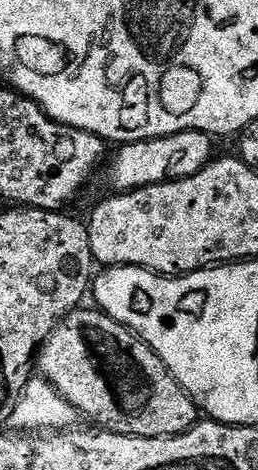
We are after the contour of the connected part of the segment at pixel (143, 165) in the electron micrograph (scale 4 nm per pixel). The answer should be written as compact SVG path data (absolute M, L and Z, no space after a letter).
M179 132L175 136L164 136L157 140L138 140L132 144L124 144L118 149L111 160L111 180L115 183L114 191L132 192L135 188L144 188L150 184L161 184L170 180L180 171L182 175L197 174L208 164L212 163L211 156L212 137L205 132Z

